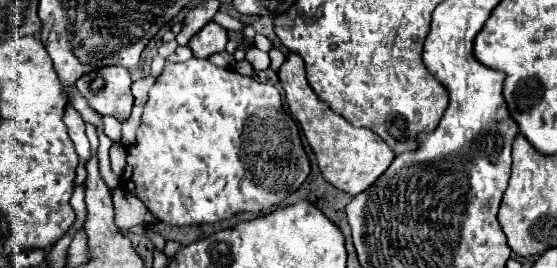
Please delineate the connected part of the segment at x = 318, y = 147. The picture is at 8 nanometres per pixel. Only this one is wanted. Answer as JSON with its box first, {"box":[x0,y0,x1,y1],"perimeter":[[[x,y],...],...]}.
{"box":[279,54,395,196],"perimeter":[[[297,54],[287,56],[285,64],[279,70],[279,82],[285,88],[289,113],[303,130],[303,134],[317,158],[321,174],[335,188],[339,188],[351,196],[357,196],[363,190],[367,190],[389,168],[391,160],[395,158],[395,152],[391,152],[387,142],[383,138],[379,138],[375,132],[371,132],[367,128],[355,128],[343,116],[331,112],[331,108],[327,104],[323,104],[311,90],[307,78],[305,78],[305,64]]]}

